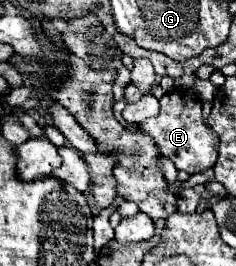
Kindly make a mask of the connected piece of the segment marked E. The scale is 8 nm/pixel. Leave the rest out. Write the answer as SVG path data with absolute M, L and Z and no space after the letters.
M173 90L161 98L161 112L157 118L149 118L139 126L149 138L155 140L155 146L159 154L169 158L177 170L185 170L187 174L205 172L211 168L217 160L215 146L219 138L211 132L209 126L205 126L201 116L201 100L193 92Z

